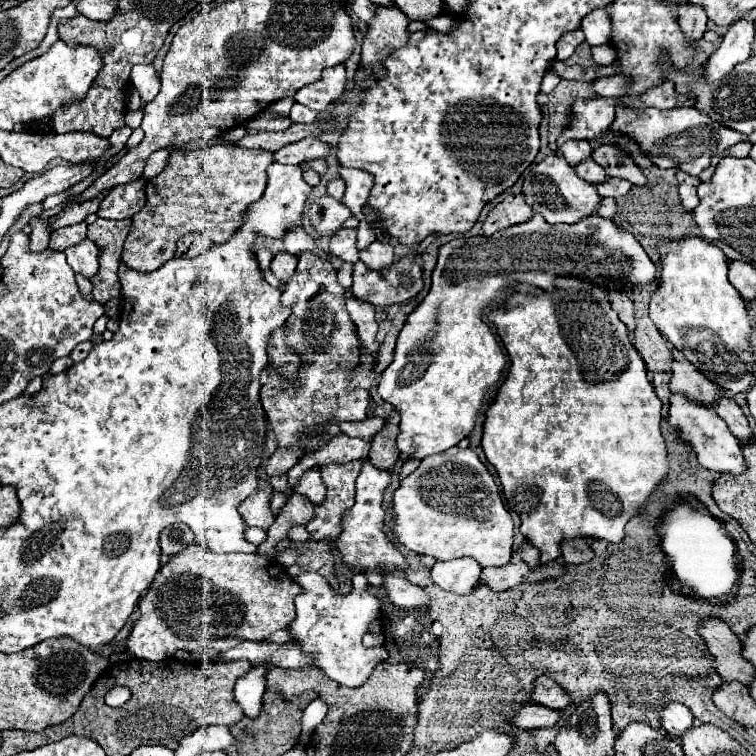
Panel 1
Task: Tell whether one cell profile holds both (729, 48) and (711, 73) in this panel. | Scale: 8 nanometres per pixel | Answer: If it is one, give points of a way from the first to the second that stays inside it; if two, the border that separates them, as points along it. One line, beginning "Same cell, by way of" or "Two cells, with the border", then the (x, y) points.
Same cell, by way of (715, 61)

